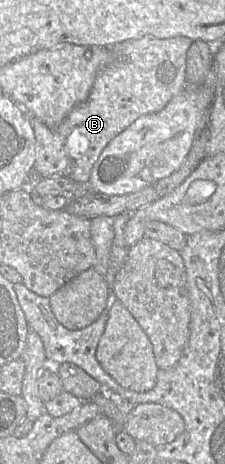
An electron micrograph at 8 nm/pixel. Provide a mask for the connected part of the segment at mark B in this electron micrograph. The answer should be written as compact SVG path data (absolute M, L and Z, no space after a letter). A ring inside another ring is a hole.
M146 36L111 46L113 61L98 73L85 102L76 106L55 128L48 128L39 118L27 113L35 135L36 156L33 171L25 181L25 188L39 178L67 177L81 184L88 184L94 163L101 152L118 134L138 118L162 110L186 86L186 56L192 40L189 37L158 39Z

